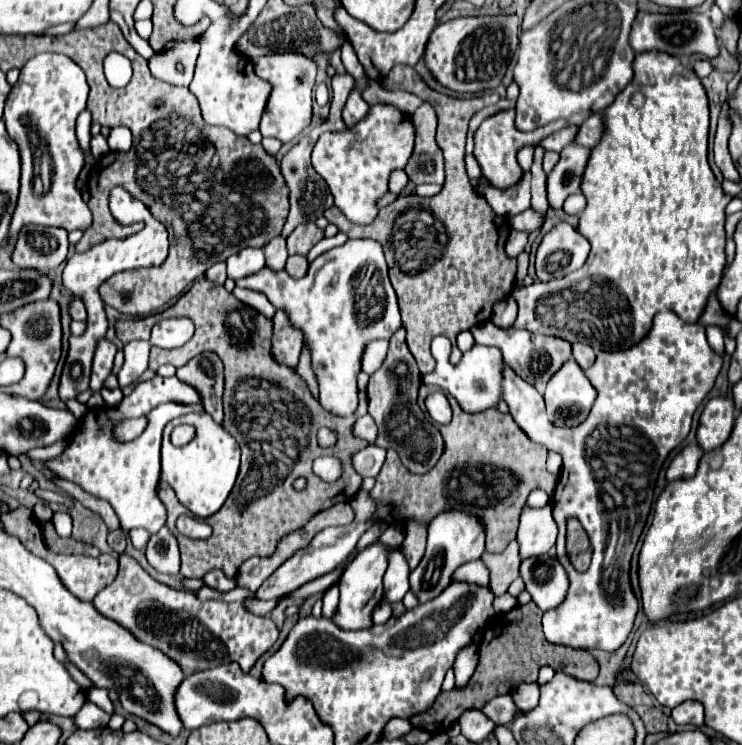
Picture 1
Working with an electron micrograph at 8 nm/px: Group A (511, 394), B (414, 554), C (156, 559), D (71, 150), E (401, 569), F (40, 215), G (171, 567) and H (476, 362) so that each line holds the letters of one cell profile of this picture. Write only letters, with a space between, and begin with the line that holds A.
A
B
C G
D F
E
H

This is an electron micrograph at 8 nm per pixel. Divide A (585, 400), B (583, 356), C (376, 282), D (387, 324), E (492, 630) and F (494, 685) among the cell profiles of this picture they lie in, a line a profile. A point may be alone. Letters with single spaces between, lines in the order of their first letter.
A
B
C D
E F

